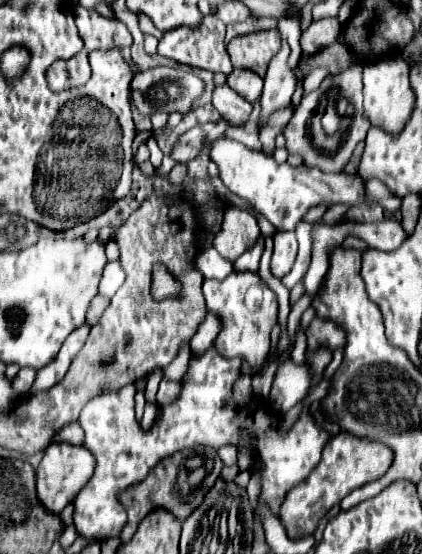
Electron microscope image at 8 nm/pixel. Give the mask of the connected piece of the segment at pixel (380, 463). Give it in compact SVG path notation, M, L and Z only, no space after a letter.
M340 430L324 446L322 458L320 458L318 466L312 470L312 474L286 494L286 498L280 506L280 512L278 512L280 522L284 526L288 526L288 524L304 526L304 536L314 534L314 530L326 510L330 510L334 504L338 504L356 486L362 486L364 482L384 474L384 470L388 470L390 464L392 464L392 452L388 450L388 446L380 446L380 442L356 438L356 436L348 434L346 430Z

